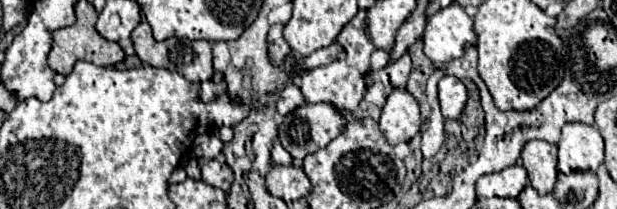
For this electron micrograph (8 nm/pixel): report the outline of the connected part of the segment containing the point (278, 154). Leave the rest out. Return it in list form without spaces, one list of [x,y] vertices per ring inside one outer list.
[[[279,142],[273,144],[271,150],[271,159],[275,165],[284,165],[288,166],[292,164],[292,156],[283,148]]]

